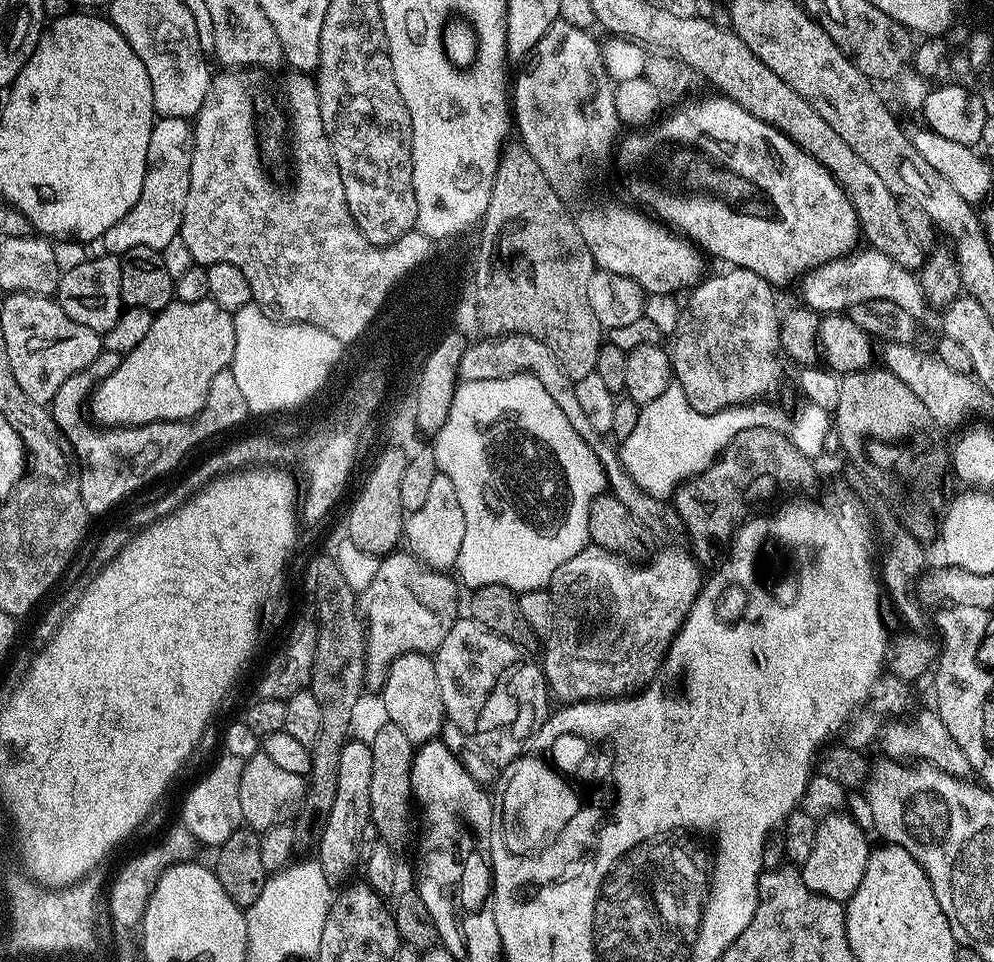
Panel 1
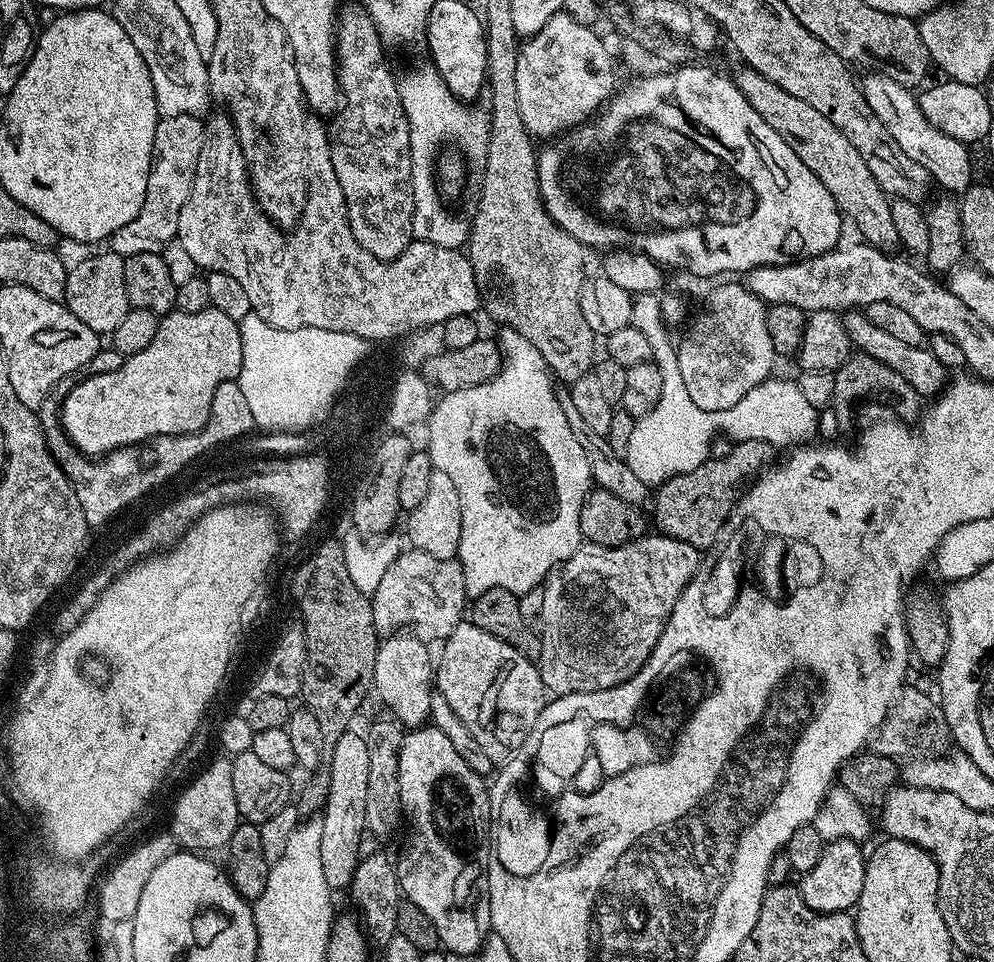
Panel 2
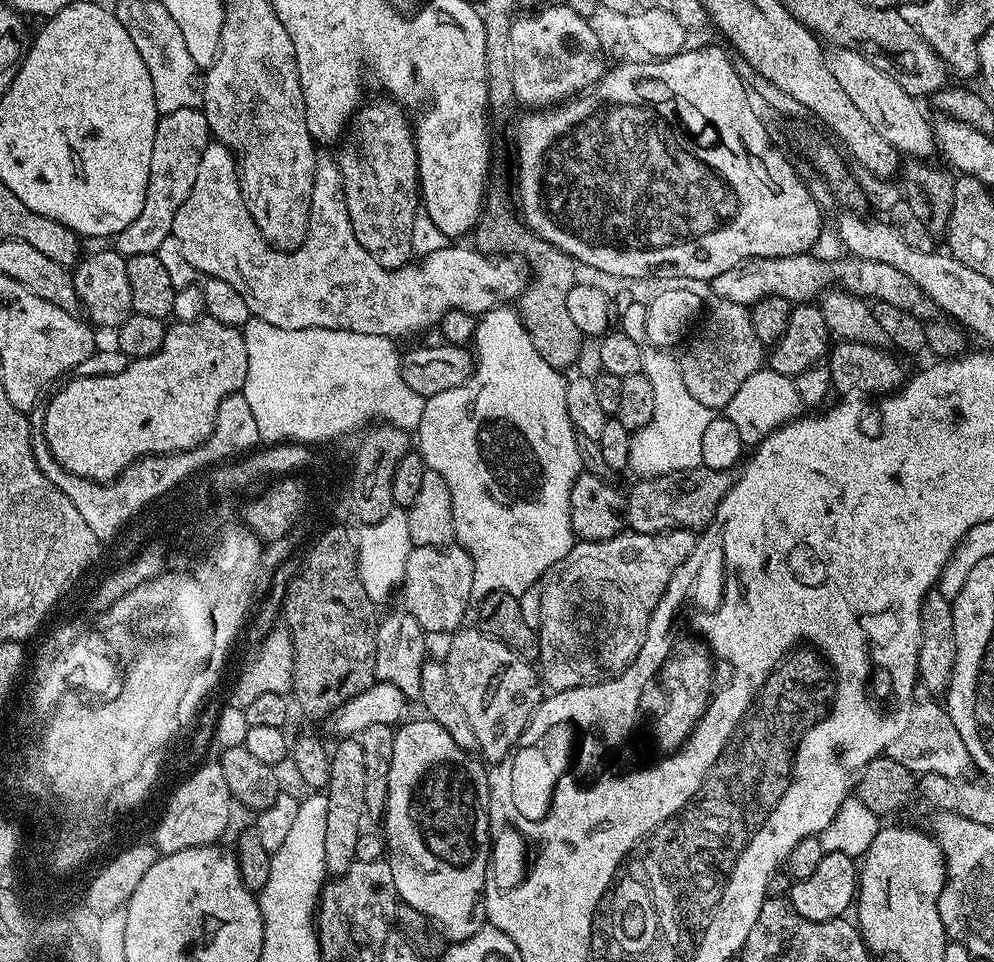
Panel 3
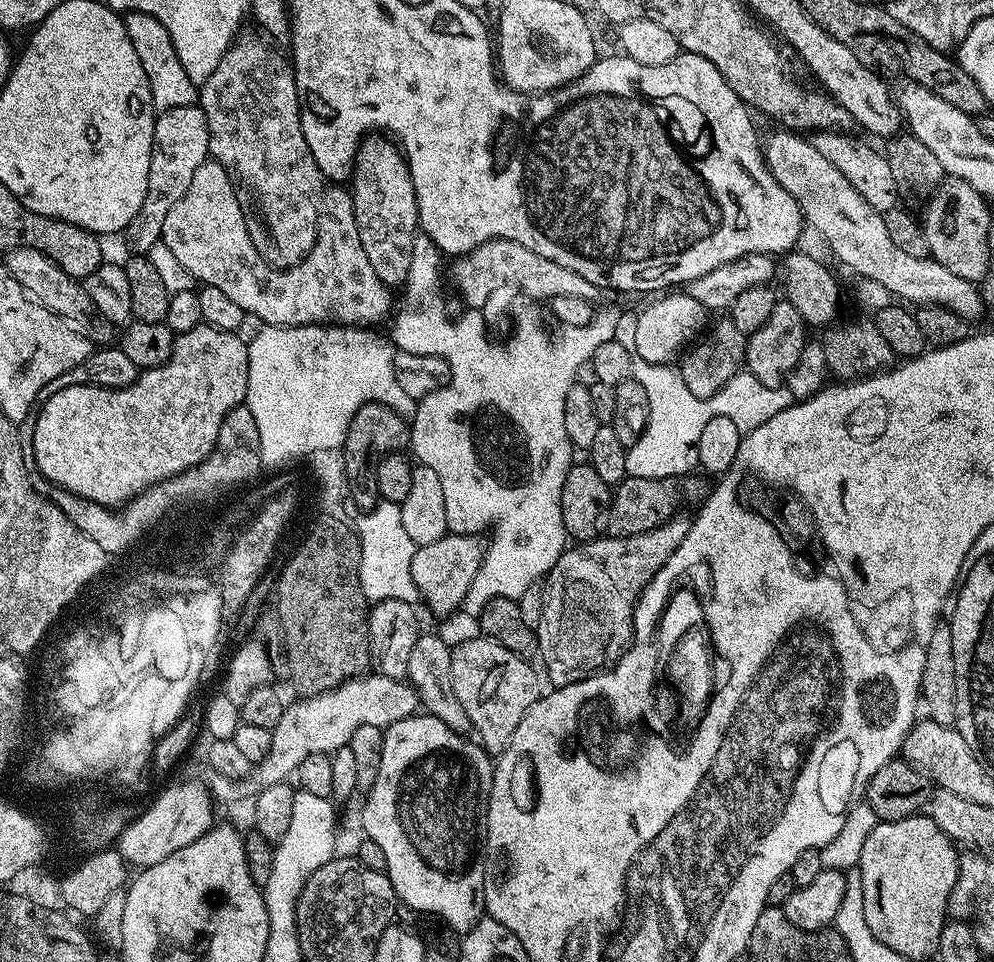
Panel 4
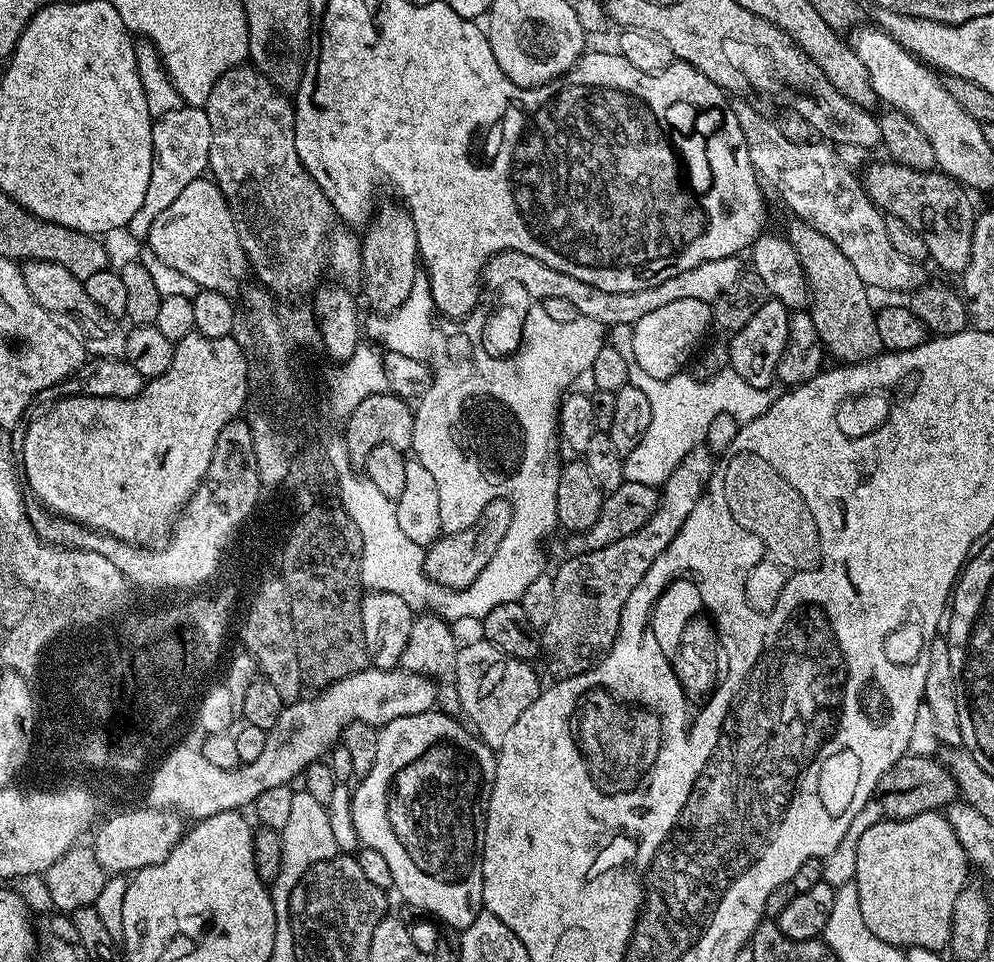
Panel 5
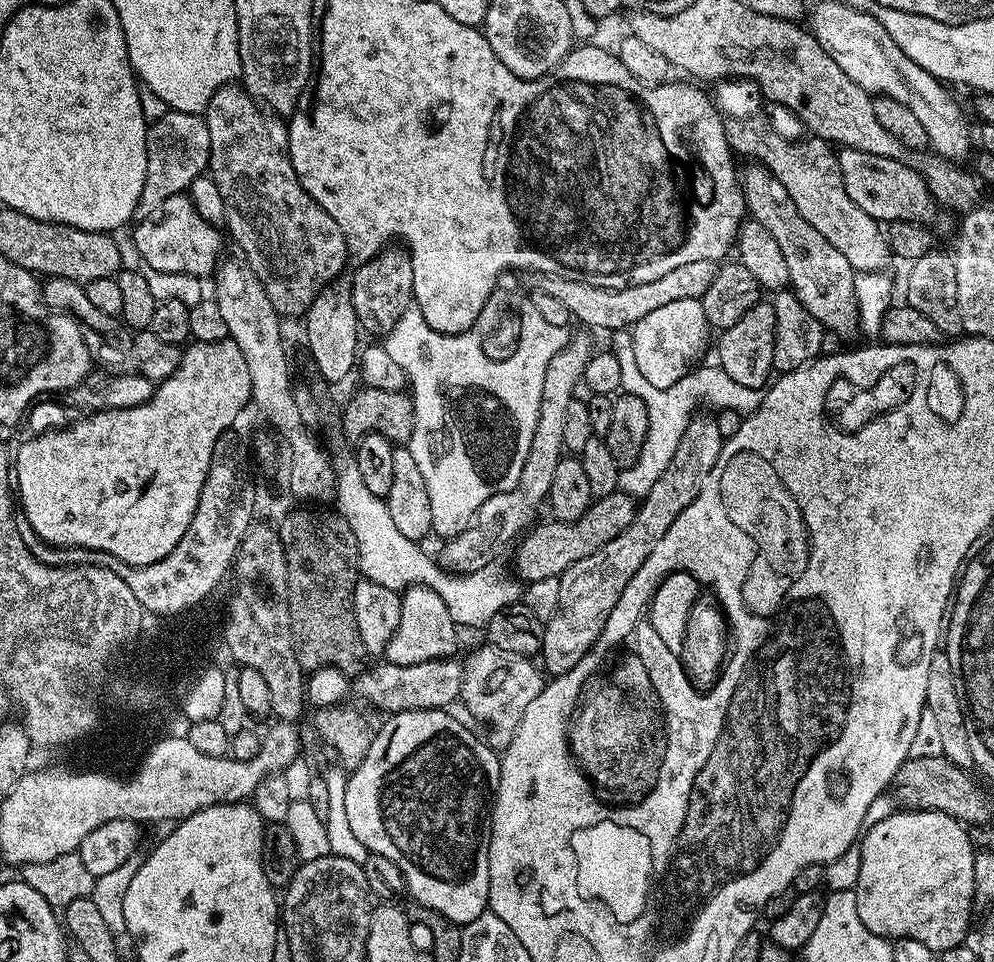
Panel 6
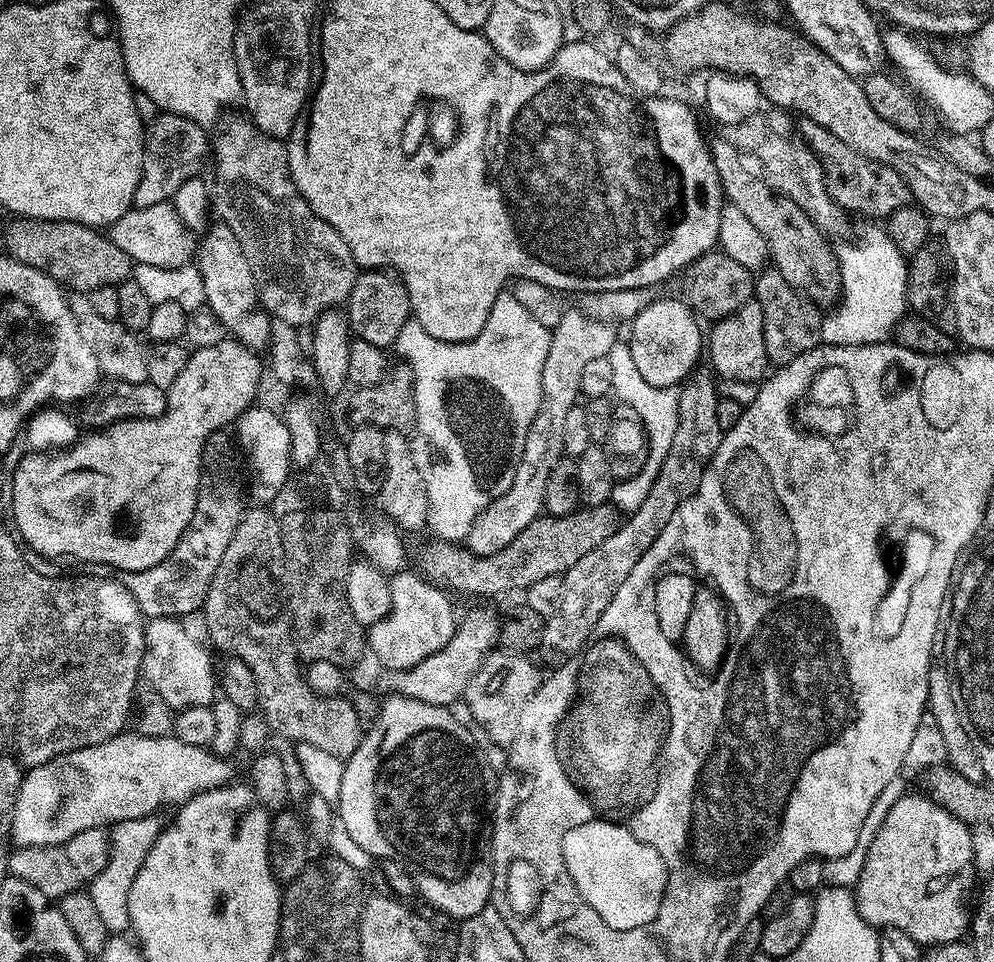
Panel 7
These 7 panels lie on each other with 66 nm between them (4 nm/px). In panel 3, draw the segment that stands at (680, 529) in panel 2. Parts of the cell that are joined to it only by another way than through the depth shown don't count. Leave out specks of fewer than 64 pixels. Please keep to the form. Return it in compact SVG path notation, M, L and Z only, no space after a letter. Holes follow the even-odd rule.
M706 467L699 468L691 468L690 470L682 470L681 472L671 472L670 474L666 474L665 476L650 476L647 478L640 478L635 481L637 484L633 486L632 489L629 490L628 496L626 492L626 499L622 504L622 516L626 521L627 527L628 524L633 533L638 536L657 536L659 532L667 532L674 528L690 528L693 530L703 530L708 527L708 525L715 518L715 512L718 510L719 503L722 502L722 498L726 495L729 490L732 488L734 483L734 476L731 471L723 472L722 470L710 470Z

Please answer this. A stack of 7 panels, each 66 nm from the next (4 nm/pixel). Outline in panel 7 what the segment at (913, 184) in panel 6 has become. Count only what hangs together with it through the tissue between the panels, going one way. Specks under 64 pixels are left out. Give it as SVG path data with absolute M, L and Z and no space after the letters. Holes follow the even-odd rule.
M801 119L799 123L799 139L820 160L826 190L845 213L857 212L860 216L868 216L864 218L887 218L891 212L905 208L912 200L908 183L902 178L902 174L898 174L898 170L890 170L890 166L882 166L882 162L874 162L858 154L858 150L850 150L850 146L846 146L842 138L834 138L834 134L830 134L826 126L818 126L818 122Z

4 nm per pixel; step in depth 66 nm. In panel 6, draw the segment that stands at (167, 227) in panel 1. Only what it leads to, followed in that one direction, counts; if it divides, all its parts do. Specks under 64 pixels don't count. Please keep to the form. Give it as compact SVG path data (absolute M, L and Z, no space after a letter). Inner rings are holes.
M168 110L164 116L151 121L146 138L146 182L142 186L142 198L138 198L136 216L146 217L158 210L166 198L187 193L188 187L208 172L209 158L210 130L203 115Z

